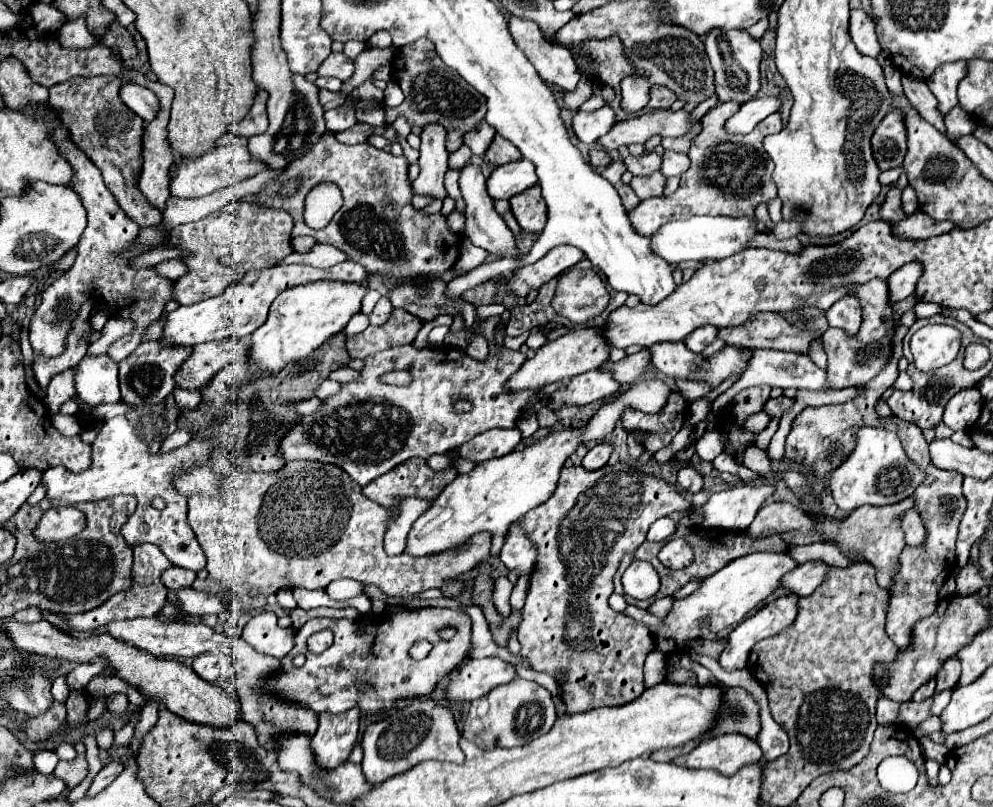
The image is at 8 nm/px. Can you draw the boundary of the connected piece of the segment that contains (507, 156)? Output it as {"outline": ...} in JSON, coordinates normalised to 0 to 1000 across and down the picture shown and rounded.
{"outline":[[[503,166],[498,169],[498,173],[496,173],[496,178],[494,178],[494,183],[488,188],[488,193],[486,193],[486,198],[492,203],[492,206],[507,206],[507,203],[513,203],[513,201],[521,201],[521,198],[525,198],[527,193],[525,193],[525,188],[517,181],[517,178],[513,178],[513,173],[507,173]]]}

